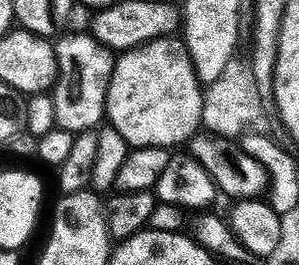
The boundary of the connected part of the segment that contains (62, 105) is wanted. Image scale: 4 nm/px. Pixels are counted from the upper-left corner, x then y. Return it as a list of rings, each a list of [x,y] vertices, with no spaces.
[[[86,34],[86,35],[74,35],[70,37],[71,35],[65,36],[64,38],[61,38],[56,45],[56,52],[58,55],[58,68],[59,68],[59,82],[55,86],[54,89],[54,104],[55,104],[55,122],[57,123],[57,126],[61,130],[65,131],[71,131],[71,133],[77,135],[81,132],[89,132],[92,130],[95,130],[98,126],[96,126],[101,120],[102,122],[105,120],[106,117],[106,95],[107,91],[110,87],[110,81],[111,76],[114,73],[114,63],[115,63],[115,56],[113,55],[113,52],[106,48],[106,46],[102,45],[99,41],[95,40],[95,38],[92,35]]]

